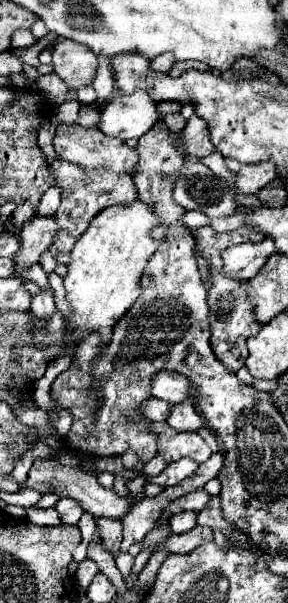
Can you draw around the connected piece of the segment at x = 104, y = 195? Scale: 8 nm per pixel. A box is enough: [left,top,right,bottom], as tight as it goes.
[48,159,138,253]

